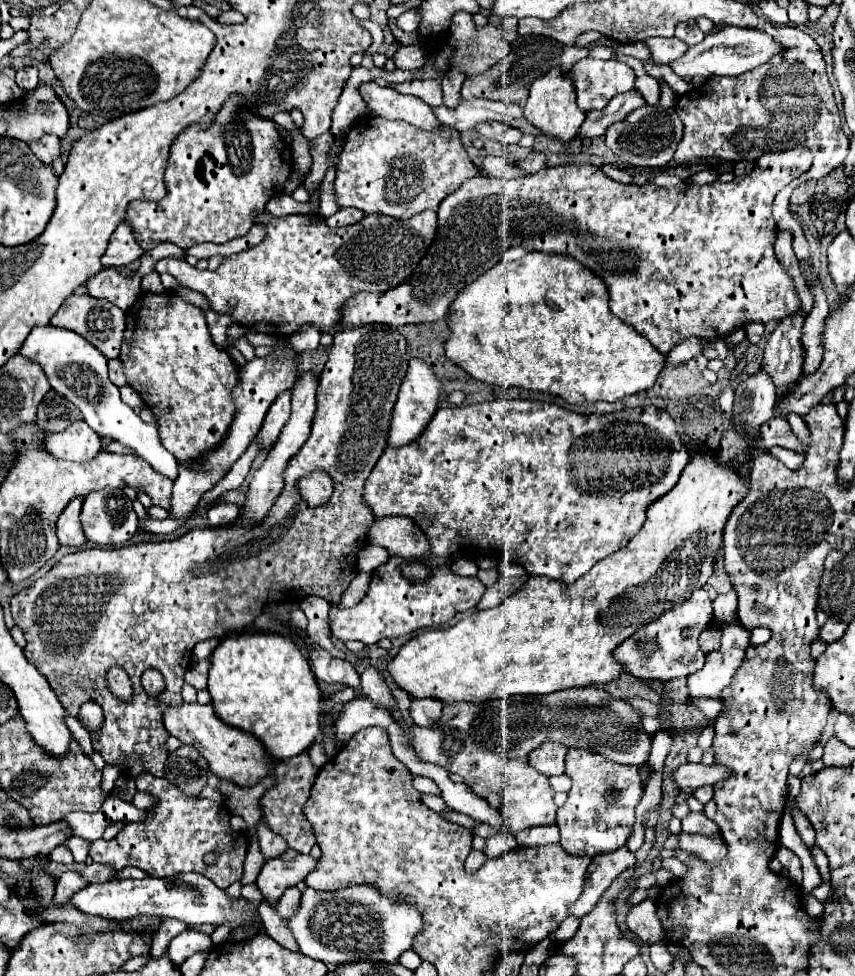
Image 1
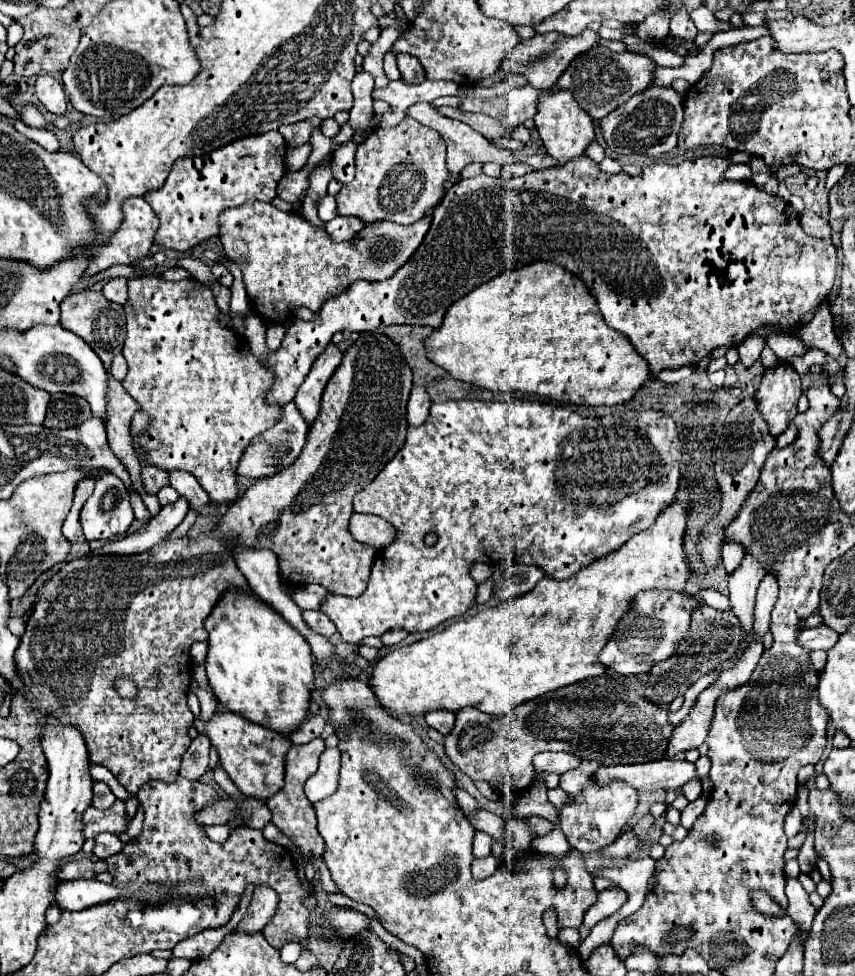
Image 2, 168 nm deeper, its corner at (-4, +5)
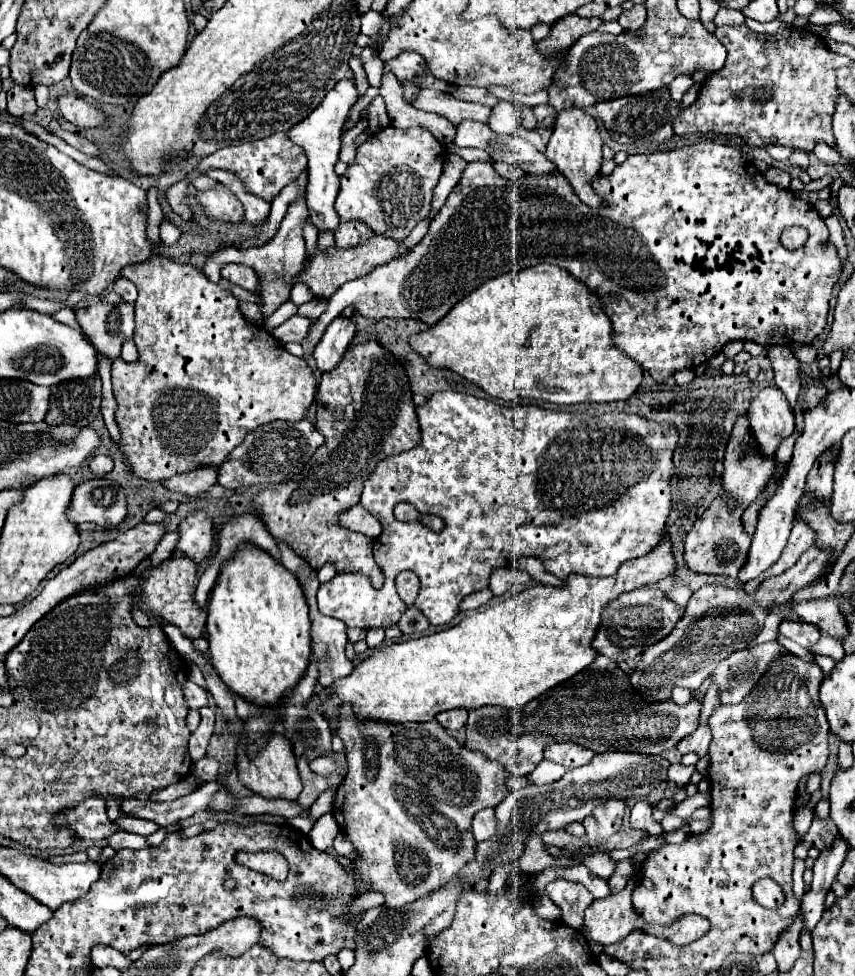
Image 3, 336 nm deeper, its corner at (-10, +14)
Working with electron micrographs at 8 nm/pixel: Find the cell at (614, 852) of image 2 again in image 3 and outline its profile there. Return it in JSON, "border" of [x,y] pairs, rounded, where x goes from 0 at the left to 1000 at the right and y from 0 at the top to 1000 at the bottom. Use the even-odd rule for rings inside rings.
{"border":[[[742,824],[737,832],[737,846],[744,850],[758,850],[760,855],[772,855],[774,848],[763,840],[763,828],[758,824]]]}

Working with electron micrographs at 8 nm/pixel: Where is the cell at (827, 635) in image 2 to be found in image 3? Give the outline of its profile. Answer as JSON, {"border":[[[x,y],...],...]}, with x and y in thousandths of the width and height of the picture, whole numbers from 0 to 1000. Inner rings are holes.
{"border":[[[917,635],[910,643],[910,650],[929,656],[940,664],[950,664],[959,656],[959,645],[952,639],[933,637],[933,635]]]}

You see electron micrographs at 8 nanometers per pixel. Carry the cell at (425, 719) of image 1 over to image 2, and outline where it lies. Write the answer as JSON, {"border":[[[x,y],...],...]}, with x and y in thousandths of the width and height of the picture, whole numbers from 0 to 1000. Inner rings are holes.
{"border":[[[508,728],[508,731],[498,731],[498,741],[510,747],[515,753],[524,753],[524,749],[531,747],[531,739],[533,733],[526,728]]]}

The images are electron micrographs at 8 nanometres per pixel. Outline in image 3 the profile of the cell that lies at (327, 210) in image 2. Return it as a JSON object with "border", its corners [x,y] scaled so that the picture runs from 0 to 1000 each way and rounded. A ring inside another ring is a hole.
{"border":[[[398,82],[384,96],[381,100],[374,105],[374,109],[370,113],[365,113],[360,117],[360,121],[356,121],[353,125],[349,125],[342,133],[337,133],[337,139],[344,148],[349,148],[351,152],[356,152],[358,162],[360,162],[360,193],[358,193],[358,209],[360,209],[360,217],[363,217],[363,225],[367,227],[367,232],[372,236],[384,234],[391,236],[398,227],[393,215],[391,215],[391,205],[395,201],[395,193],[398,193],[398,182],[391,176],[391,168],[395,166],[395,156],[398,156],[398,137],[400,137],[400,129],[407,121],[409,111],[416,107],[419,96],[416,96],[416,88],[414,82]]]}

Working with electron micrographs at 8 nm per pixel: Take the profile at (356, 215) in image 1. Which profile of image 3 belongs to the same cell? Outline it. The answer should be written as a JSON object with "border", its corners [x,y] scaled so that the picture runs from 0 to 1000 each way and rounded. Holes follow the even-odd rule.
{"border":[[[398,227],[395,234],[391,236],[391,246],[395,254],[407,254],[407,252],[416,252],[426,246],[430,246],[435,242],[435,236],[430,236],[430,232],[426,232],[426,227]]]}

